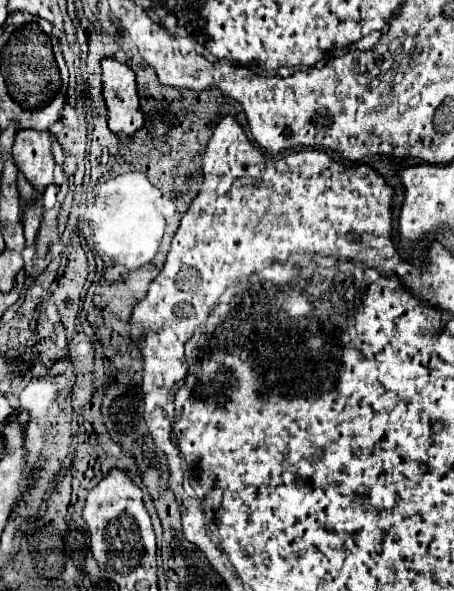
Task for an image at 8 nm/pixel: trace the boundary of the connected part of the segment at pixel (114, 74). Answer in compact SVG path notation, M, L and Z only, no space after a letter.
M103 58L101 68L103 98L109 110L109 128L117 136L133 136L145 124L139 108L135 72L115 58Z

